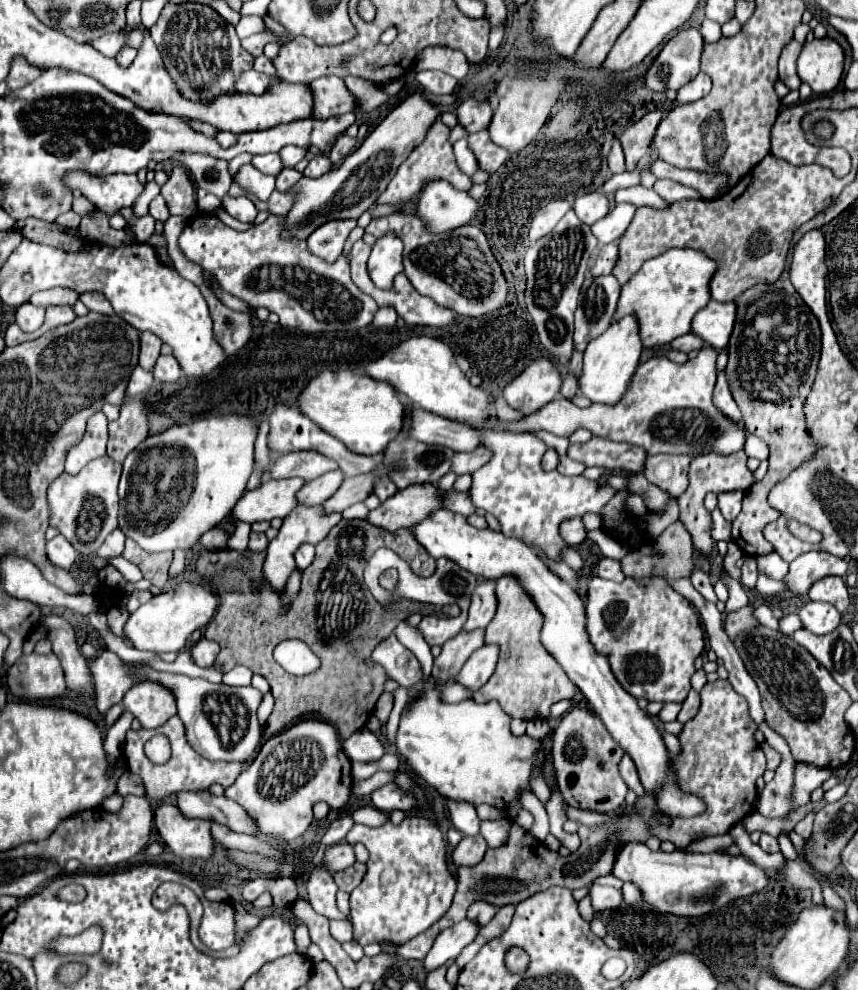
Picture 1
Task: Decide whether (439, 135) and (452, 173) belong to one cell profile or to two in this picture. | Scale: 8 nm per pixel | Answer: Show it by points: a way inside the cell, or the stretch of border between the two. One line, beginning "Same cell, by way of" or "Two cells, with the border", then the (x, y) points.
Same cell, by way of (439, 151)

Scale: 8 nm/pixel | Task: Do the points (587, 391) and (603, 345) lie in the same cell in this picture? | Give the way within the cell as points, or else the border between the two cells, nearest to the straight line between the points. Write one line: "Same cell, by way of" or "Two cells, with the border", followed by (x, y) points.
Same cell, by way of (597, 368)

